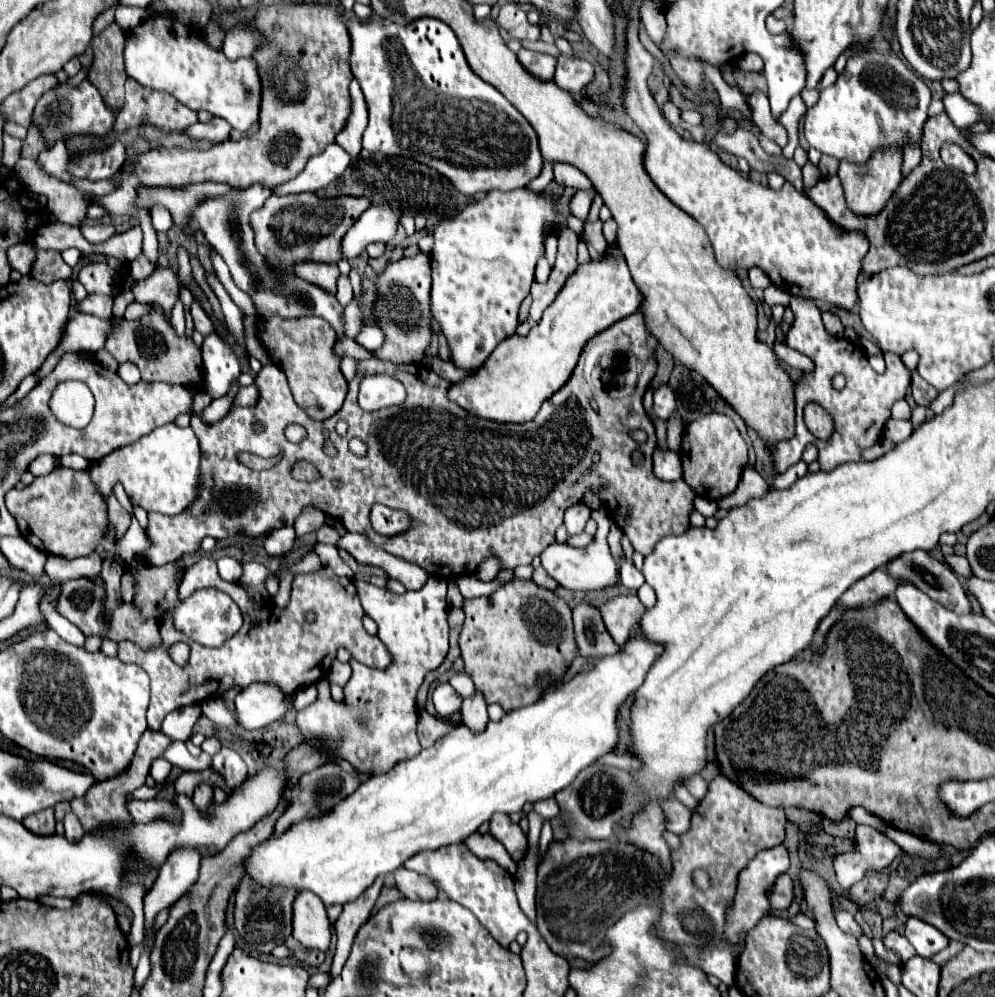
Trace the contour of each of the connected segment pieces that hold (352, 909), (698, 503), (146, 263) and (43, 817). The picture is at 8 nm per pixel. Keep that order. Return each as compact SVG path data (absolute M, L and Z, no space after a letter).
M377 877L377 881L365 889L365 893L361 893L355 901L345 903L343 913L339 915L339 919L335 921L335 935L337 935L337 953L333 959L333 967L331 967L331 977L337 977L341 973L341 967L345 965L353 939L359 931L359 927L369 919L369 913L379 897L381 887L385 885L385 877Z
M695 499L695 509L703 515L703 517L711 517L717 511L717 503L707 501L707 499Z
M143 253L130 264L131 273L137 281L148 278L155 267L156 264L150 262Z
M43 809L39 813L33 813L21 821L25 829L29 829L35 835L53 835L55 833L55 819L53 809Z

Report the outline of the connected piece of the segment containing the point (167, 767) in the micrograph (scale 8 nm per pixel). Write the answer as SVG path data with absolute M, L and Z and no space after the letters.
M157 757L153 763L151 763L151 777L157 781L157 783L161 783L161 781L165 781L167 777L169 777L169 773L171 773L171 763L169 761L165 761L163 757Z

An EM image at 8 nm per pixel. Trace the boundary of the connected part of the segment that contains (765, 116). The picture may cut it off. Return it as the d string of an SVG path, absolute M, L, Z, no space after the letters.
M761 91L751 93L751 95L747 95L747 105L751 109L753 121L761 127L761 133L767 135L771 141L775 141L779 147L785 147L787 145L787 133L781 125L775 123L773 115L771 115L771 109L769 109L767 95L761 93Z

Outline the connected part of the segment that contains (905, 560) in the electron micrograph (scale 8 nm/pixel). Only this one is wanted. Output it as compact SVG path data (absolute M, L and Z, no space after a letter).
M911 551L911 553L901 553L899 557L895 557L893 561L887 563L887 571L891 577L899 577L907 583L913 583L917 589L921 589L923 593L927 593L933 601L937 601L939 605L943 605L945 609L951 609L955 613L969 613L969 599L965 595L963 585L959 583L959 579L955 577L955 573L943 565L941 561L933 559L927 551Z

